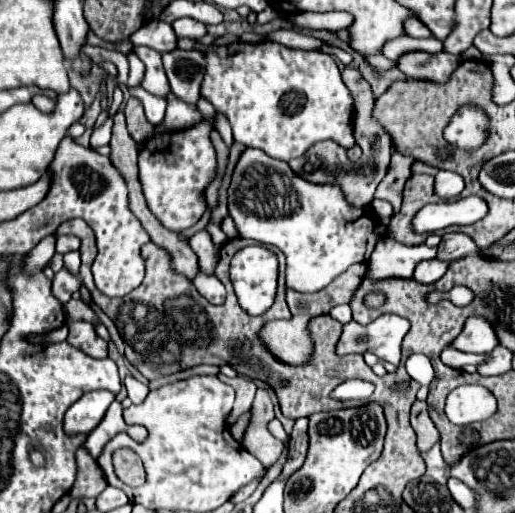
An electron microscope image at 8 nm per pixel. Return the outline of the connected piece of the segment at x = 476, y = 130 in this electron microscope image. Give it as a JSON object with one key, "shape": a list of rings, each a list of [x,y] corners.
{"shape":[[[466,107],[452,117],[444,137],[448,143],[454,143],[462,149],[474,149],[486,139],[486,129],[488,117],[476,107]]]}

